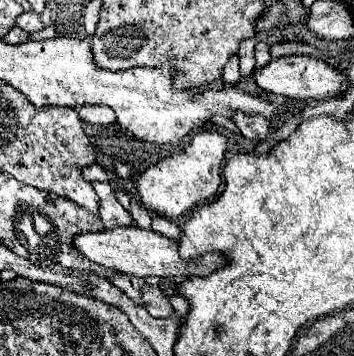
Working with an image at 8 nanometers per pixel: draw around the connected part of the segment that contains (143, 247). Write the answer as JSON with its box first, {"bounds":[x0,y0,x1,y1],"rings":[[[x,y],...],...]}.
{"bounds":[73,227,225,277],"rings":[[[115,227],[103,229],[99,233],[83,233],[73,237],[73,247],[89,261],[103,265],[107,269],[135,275],[135,277],[193,277],[193,275],[209,275],[219,269],[225,259],[221,255],[203,255],[197,261],[183,261],[177,253],[177,243],[163,239],[163,235],[155,235],[155,231],[145,231],[139,227]]]}

